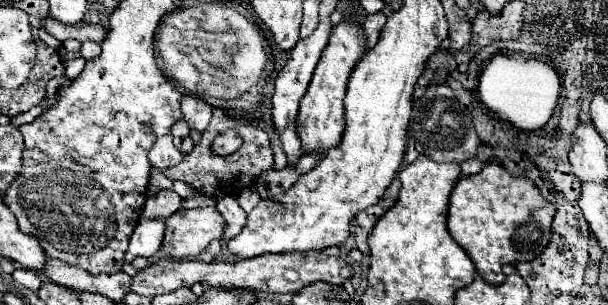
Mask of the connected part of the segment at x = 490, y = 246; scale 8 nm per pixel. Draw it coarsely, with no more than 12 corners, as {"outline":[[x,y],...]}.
{"outline":[[489,161],[461,177],[447,227],[487,283],[533,261],[555,207]]}

